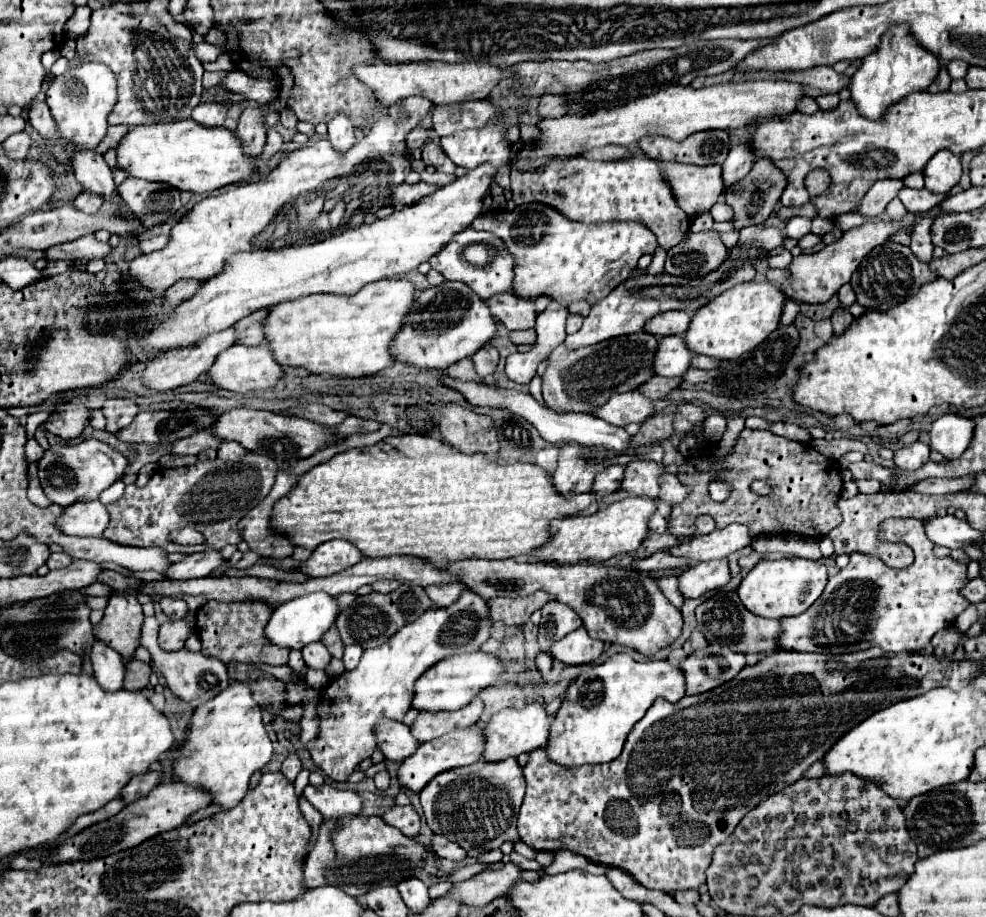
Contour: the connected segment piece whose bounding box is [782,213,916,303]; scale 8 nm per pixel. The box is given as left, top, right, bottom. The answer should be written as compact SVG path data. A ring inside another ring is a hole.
M906 213L900 221L894 221L894 219L890 219L890 221L874 221L874 219L870 219L864 225L846 231L838 241L834 241L832 245L826 245L822 251L812 253L812 255L794 257L794 261L788 267L792 271L792 283L784 283L782 285L786 297L796 299L800 303L824 303L824 301L828 301L844 283L850 281L850 277L856 271L856 267L860 265L860 261L874 247L884 245L900 229L910 229L914 217L916 217L916 213Z

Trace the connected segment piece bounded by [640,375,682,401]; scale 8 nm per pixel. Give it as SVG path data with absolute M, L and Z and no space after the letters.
M654 377L654 381L646 381L646 385L640 389L644 393L650 395L650 399L658 401L658 399L664 399L670 391L674 391L676 387L680 387L682 379L666 379L666 377Z

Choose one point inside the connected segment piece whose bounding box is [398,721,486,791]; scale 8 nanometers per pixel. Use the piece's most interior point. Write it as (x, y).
(460, 747)

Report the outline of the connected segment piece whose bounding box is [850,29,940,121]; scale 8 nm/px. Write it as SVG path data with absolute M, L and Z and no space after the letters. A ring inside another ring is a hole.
M890 29L890 37L882 41L882 49L878 49L874 57L864 57L860 69L852 75L850 101L856 105L862 117L870 121L880 121L892 105L896 105L910 93L926 91L938 75L938 69L938 59L930 57L926 49L918 49L918 45L914 45L910 37L906 37L906 29Z

